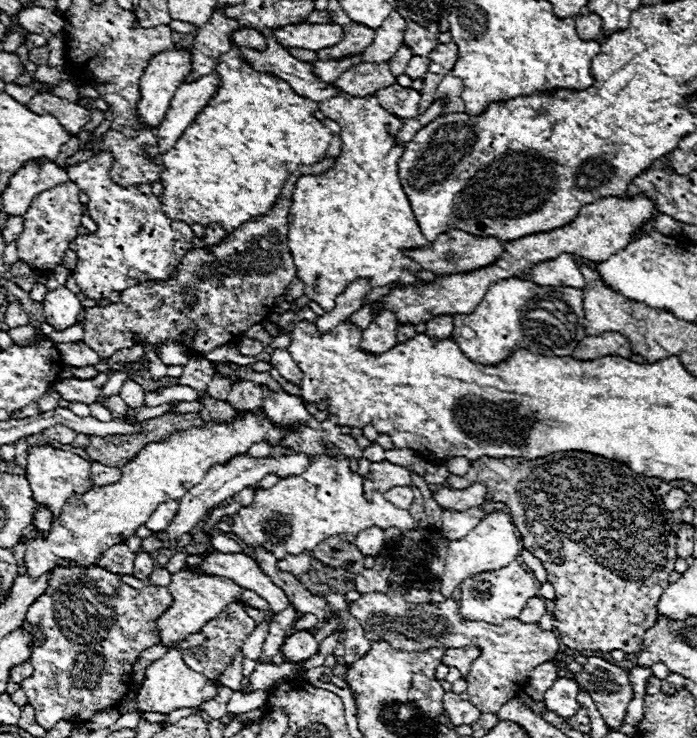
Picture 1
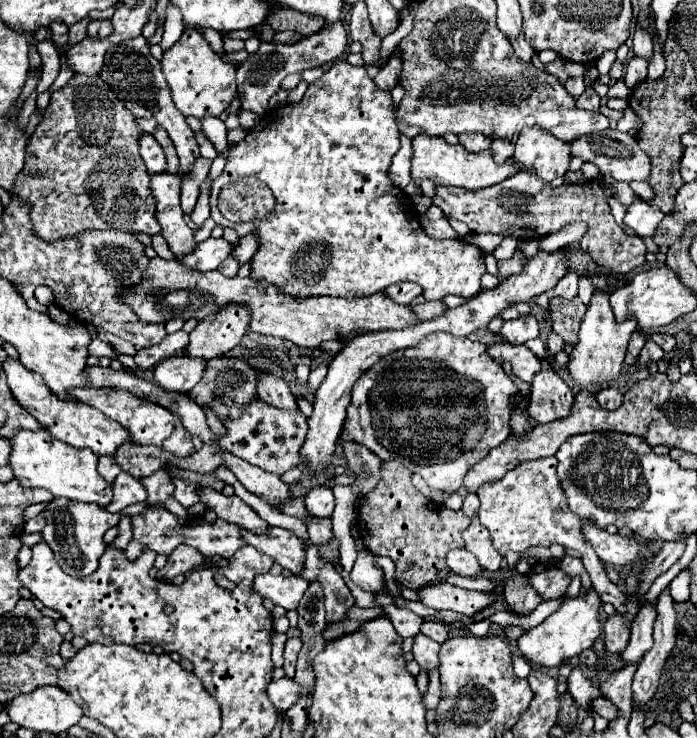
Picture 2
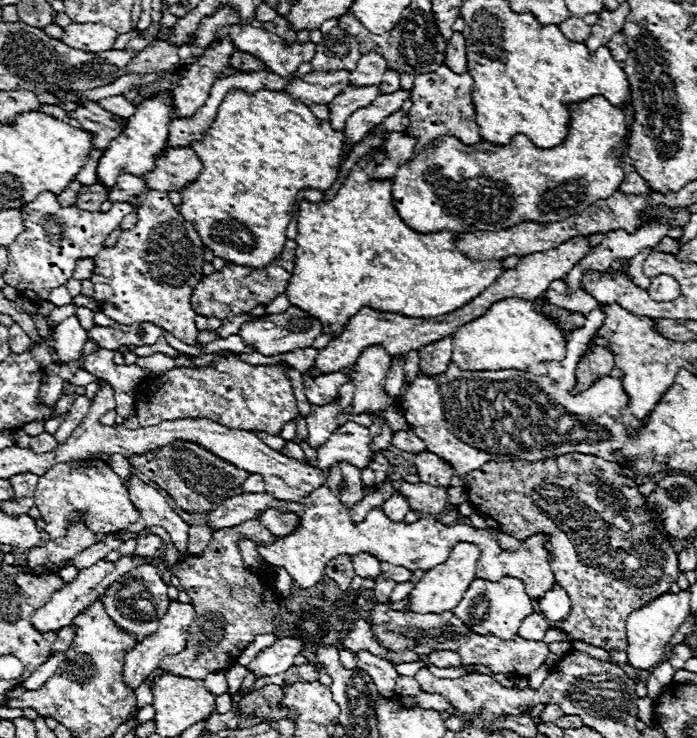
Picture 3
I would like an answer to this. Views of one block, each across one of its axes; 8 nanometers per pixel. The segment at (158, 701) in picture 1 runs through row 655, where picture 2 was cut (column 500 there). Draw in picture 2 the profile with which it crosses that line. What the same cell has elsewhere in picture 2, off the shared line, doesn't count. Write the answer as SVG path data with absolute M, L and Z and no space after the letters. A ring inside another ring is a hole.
M418 134L412 138L412 158L410 158L410 176L416 182L432 180L436 186L460 186L464 190L478 190L492 186L520 170L518 164L512 164L510 160L504 164L494 164L492 152L466 152L464 146L448 144L444 138L430 138L424 134Z

